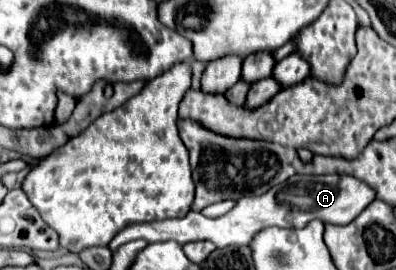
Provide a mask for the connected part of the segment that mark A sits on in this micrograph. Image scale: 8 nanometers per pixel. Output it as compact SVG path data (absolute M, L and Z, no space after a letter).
M295 175L287 179L287 183L281 183L279 187L271 187L271 191L259 195L259 197L241 197L237 199L235 207L225 213L223 217L209 219L197 211L191 211L183 219L167 219L167 221L151 221L151 223L137 223L131 227L125 227L111 243L109 249L115 251L123 243L133 239L145 239L147 243L155 241L177 241L179 245L191 243L191 241L213 241L219 249L229 245L249 245L253 235L265 227L305 227L311 219L319 219L323 223L335 223L335 225L347 225L351 223L371 201L375 199L375 191L351 177L351 175Z

